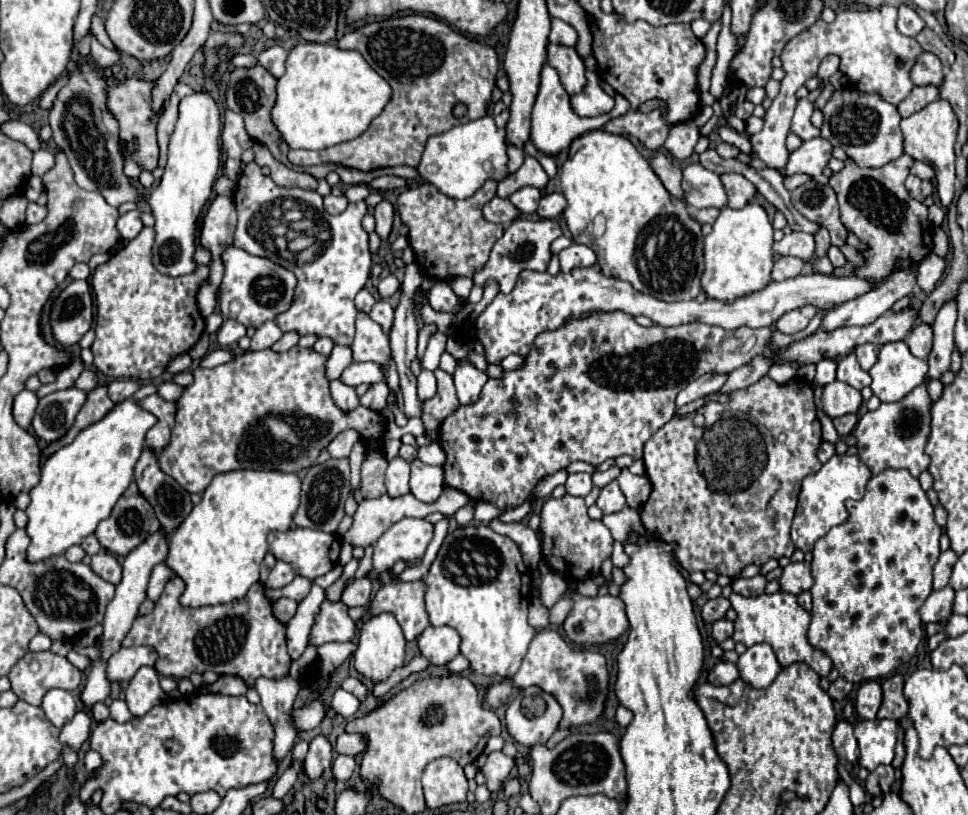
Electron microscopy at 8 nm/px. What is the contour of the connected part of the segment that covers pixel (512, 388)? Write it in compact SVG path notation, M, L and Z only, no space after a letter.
M909 306L905 310L899 310L899 312L887 312L883 316L879 316L873 324L869 326L861 326L861 328L837 328L833 332L813 332L811 336L803 338L803 340L797 340L797 342L791 342L789 346L773 352L773 346L771 346L771 334L773 330L771 328L747 328L747 326L741 326L737 330L725 330L725 328L719 328L719 326L709 326L709 324L703 324L703 322L691 322L691 324L683 324L683 326L675 326L675 328L661 328L661 326L651 326L651 328L643 328L639 326L631 316L625 316L625 312L609 312L609 316L589 316L589 320L573 320L573 324L565 324L565 328L559 328L557 332L543 332L541 336L537 336L535 344L533 344L533 352L529 352L527 356L527 364L519 370L513 370L513 372L505 372L505 376L501 380L493 380L489 378L483 392L481 392L481 398L477 400L477 404L469 404L469 406L459 406L457 412L453 412L449 418L443 420L441 428L439 428L439 444L441 448L445 450L447 454L447 460L443 464L443 470L445 470L445 486L449 488L455 488L455 490L461 490L465 492L471 500L487 500L487 502L493 502L497 504L499 508L509 508L509 506L519 506L523 504L533 488L537 486L539 480L543 480L545 476L549 474L555 474L559 470L563 470L565 466L569 466L571 462L587 462L587 464L601 464L605 462L607 458L617 458L621 454L627 454L627 456L633 456L635 460L641 458L641 452L643 452L643 446L645 442L663 426L667 424L673 414L675 414L675 396L689 384L689 378L693 376L699 378L703 374L729 374L745 364L749 364L755 356L763 356L763 358L773 358L773 364L797 364L797 366L803 366L803 364L817 364L819 360L835 360L835 358L841 358L841 356L847 356L851 350L855 350L857 346L861 344L877 344L877 346L883 346L887 342L895 342L895 340L903 340L915 320L917 320L917 314L919 310Z

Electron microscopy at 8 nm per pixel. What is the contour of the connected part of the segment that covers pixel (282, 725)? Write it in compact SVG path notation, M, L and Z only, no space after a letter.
M283 676L279 680L257 678L253 688L261 696L261 706L275 728L273 754L277 756L277 760L283 760L283 756L291 752L297 738L297 728L293 724L291 712L293 712L293 700L299 692L299 682L291 676Z

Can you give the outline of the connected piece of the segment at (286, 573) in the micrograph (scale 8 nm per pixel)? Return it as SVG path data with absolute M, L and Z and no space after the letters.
M277 562L277 564L271 568L271 574L269 574L265 586L269 586L269 588L283 588L283 586L287 586L295 576L297 576L297 574L295 574L295 570L291 568L291 564L287 564L287 562Z

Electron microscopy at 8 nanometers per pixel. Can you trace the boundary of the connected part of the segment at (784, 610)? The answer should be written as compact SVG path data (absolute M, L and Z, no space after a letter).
M775 592L775 594L761 594L755 598L731 594L729 602L731 602L731 608L737 612L735 632L731 636L735 642L743 642L745 646L767 642L773 648L773 652L783 668L787 668L795 662L805 662L819 676L829 674L829 670L833 668L829 656L825 656L821 650L813 648L807 640L807 628L811 624L811 614L797 604L797 598L793 594Z

